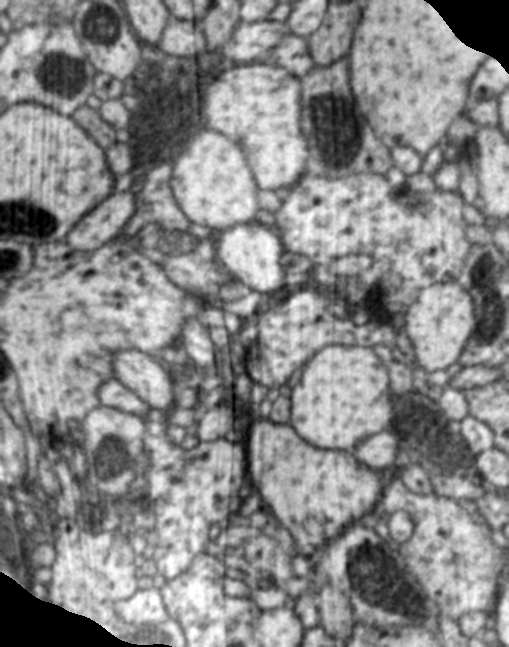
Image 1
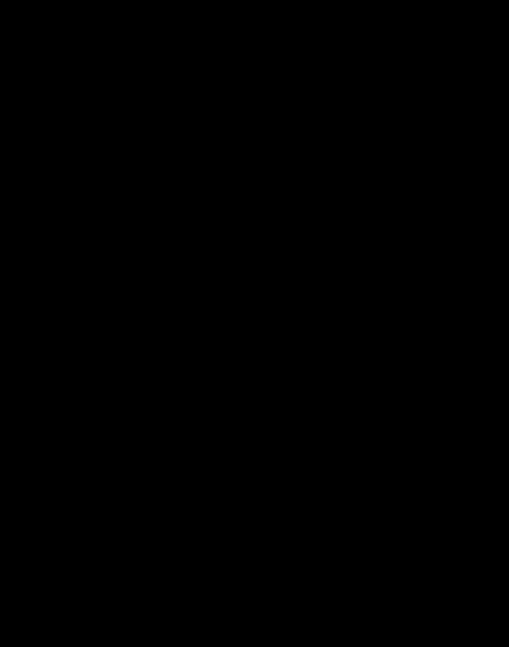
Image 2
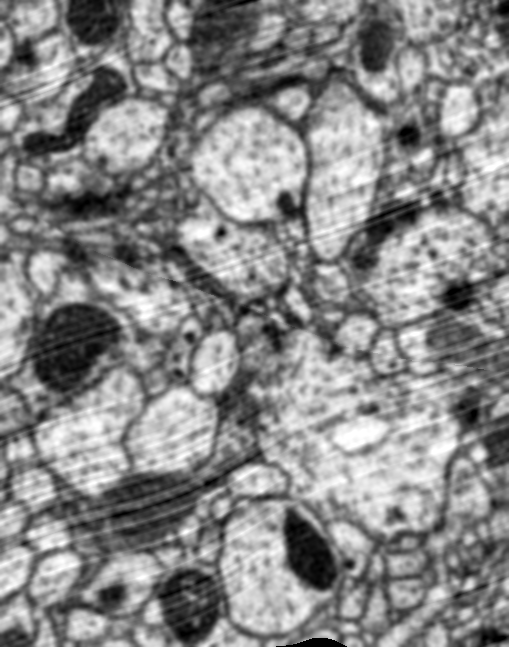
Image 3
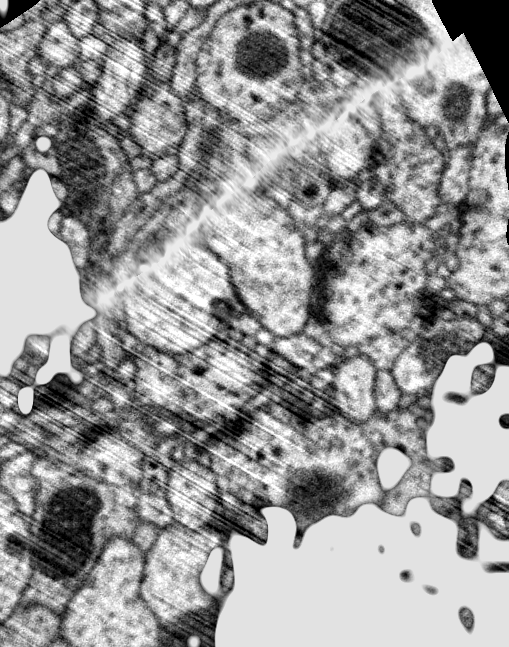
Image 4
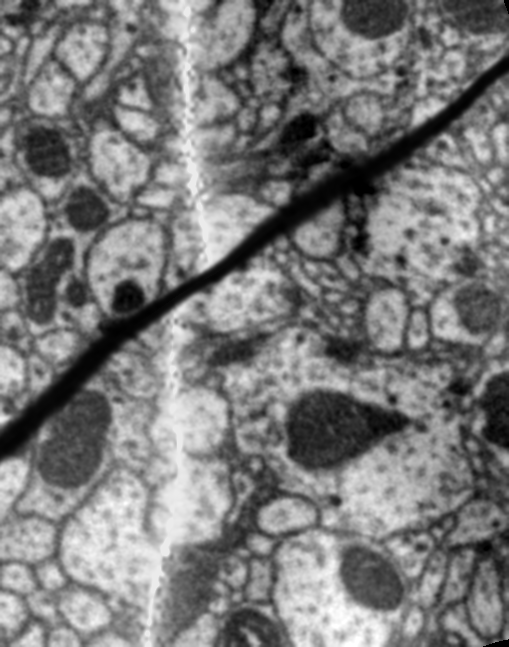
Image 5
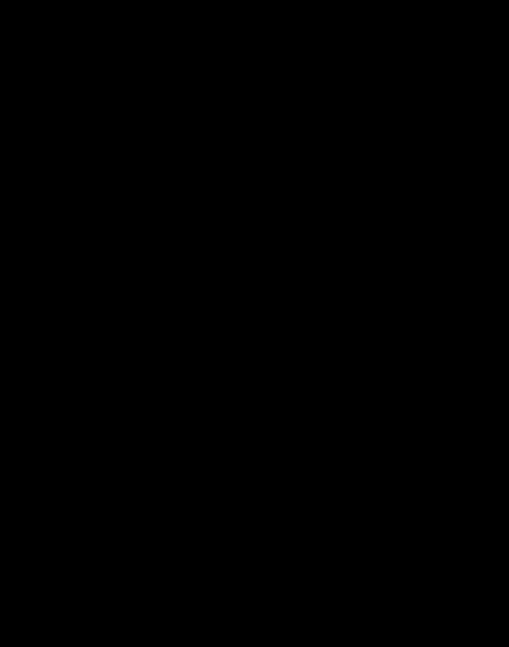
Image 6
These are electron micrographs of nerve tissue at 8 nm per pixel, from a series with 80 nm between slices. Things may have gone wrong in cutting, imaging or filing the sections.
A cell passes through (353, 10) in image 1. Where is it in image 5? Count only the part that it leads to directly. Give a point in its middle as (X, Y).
(32, 539)

